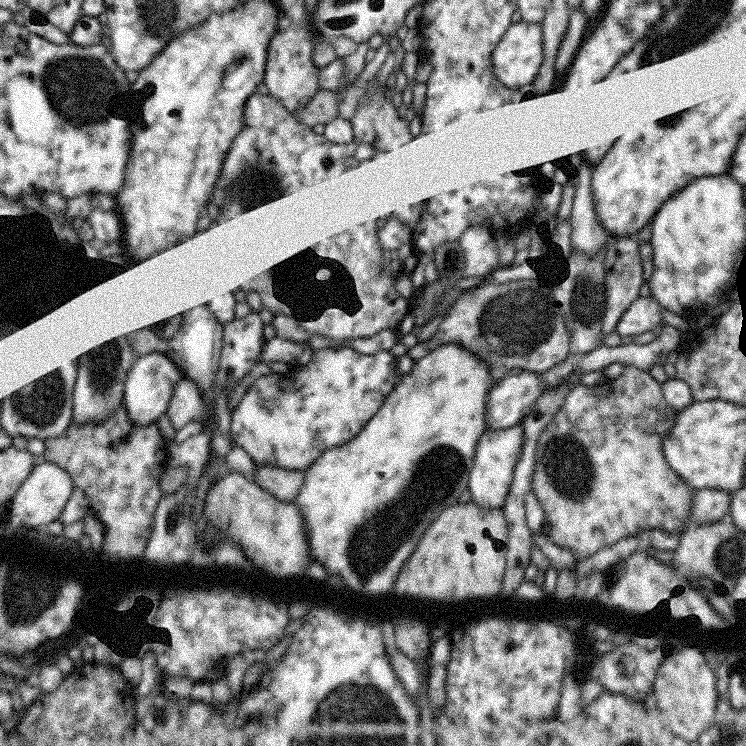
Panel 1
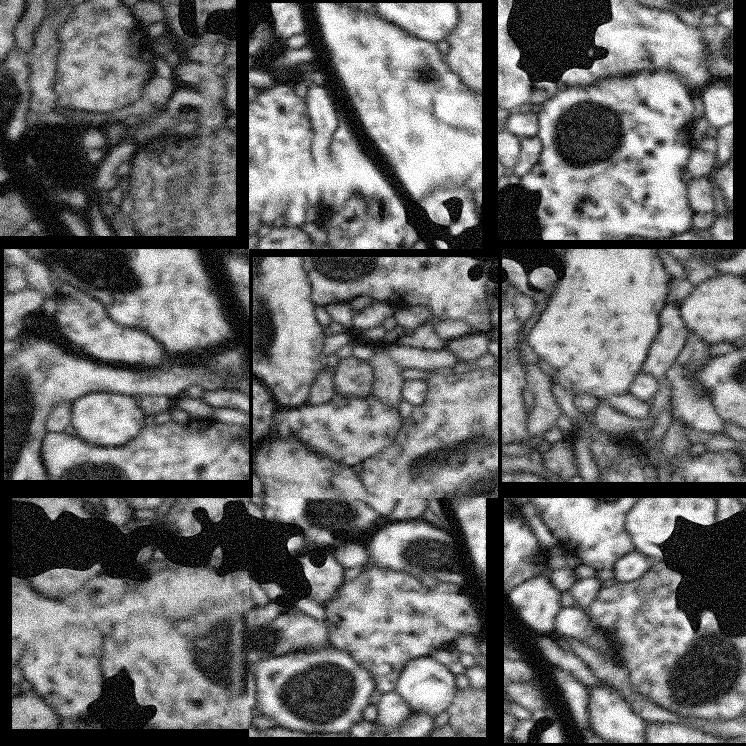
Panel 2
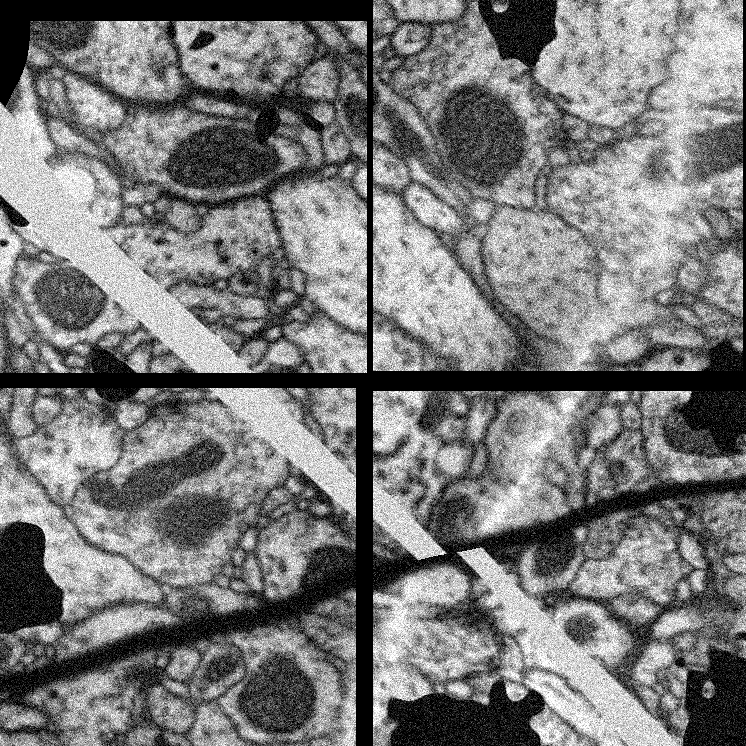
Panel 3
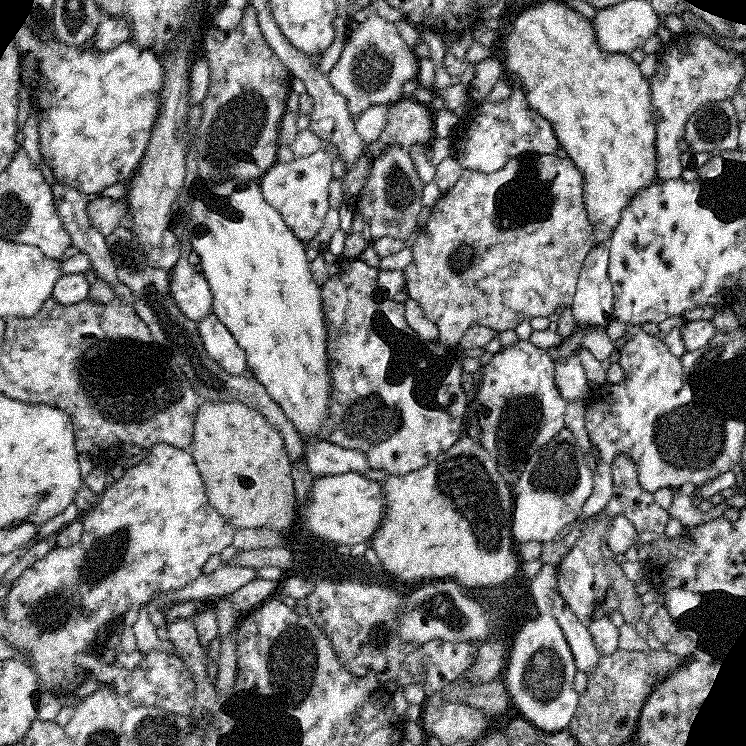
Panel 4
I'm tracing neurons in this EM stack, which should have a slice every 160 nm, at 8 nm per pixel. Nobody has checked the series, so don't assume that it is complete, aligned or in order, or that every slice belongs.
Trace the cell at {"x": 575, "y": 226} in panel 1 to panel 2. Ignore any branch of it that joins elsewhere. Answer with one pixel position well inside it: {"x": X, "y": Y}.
{"x": 282, "y": 342}

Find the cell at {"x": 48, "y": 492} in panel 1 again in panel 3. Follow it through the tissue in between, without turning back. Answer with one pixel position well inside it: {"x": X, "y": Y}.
{"x": 410, "y": 692}

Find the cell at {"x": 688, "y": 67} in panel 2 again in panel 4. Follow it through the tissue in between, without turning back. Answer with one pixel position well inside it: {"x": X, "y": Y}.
{"x": 600, "y": 103}

